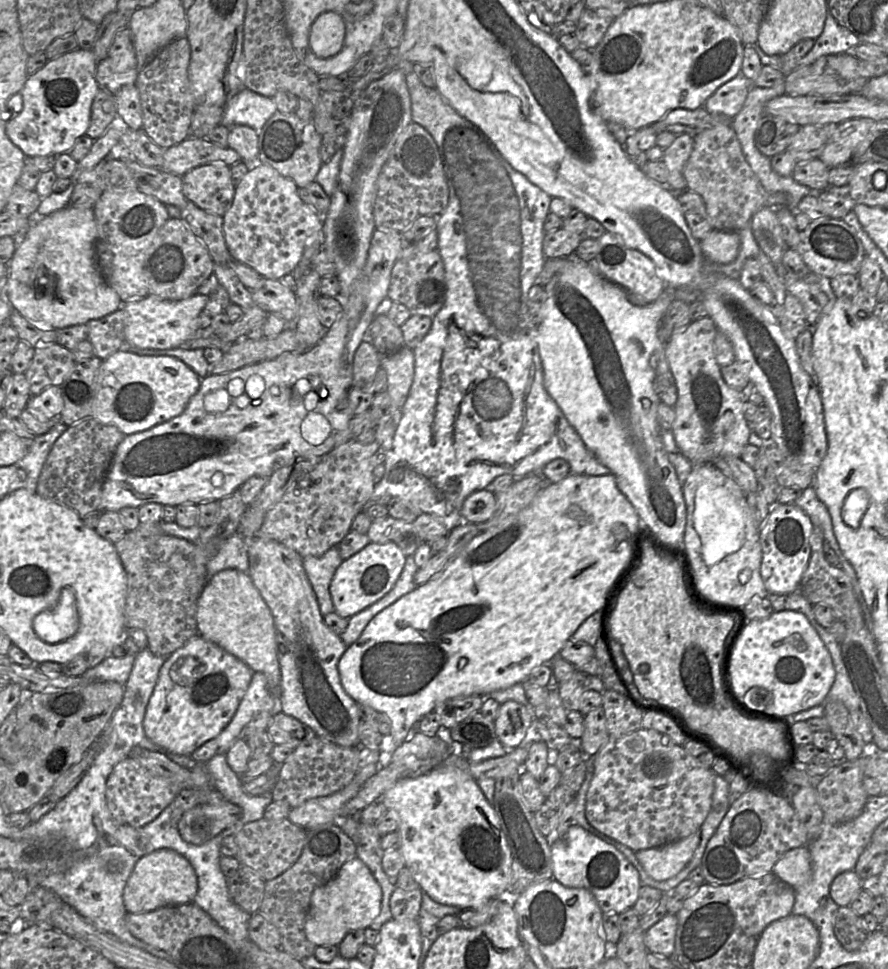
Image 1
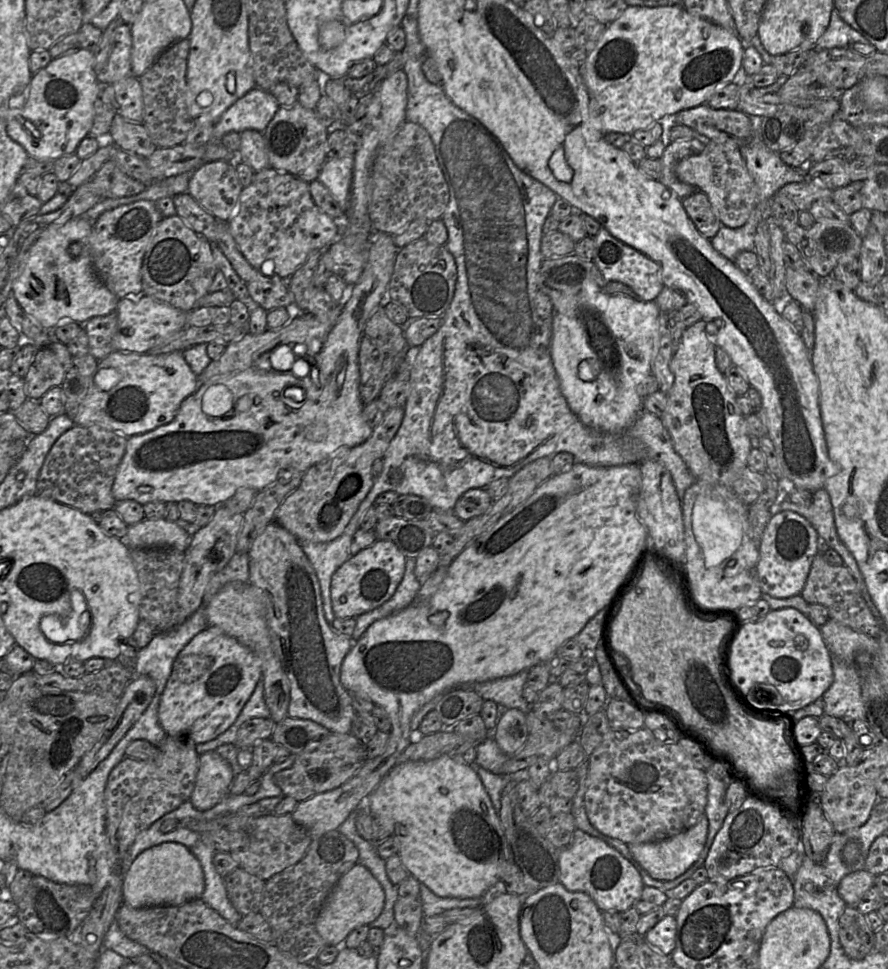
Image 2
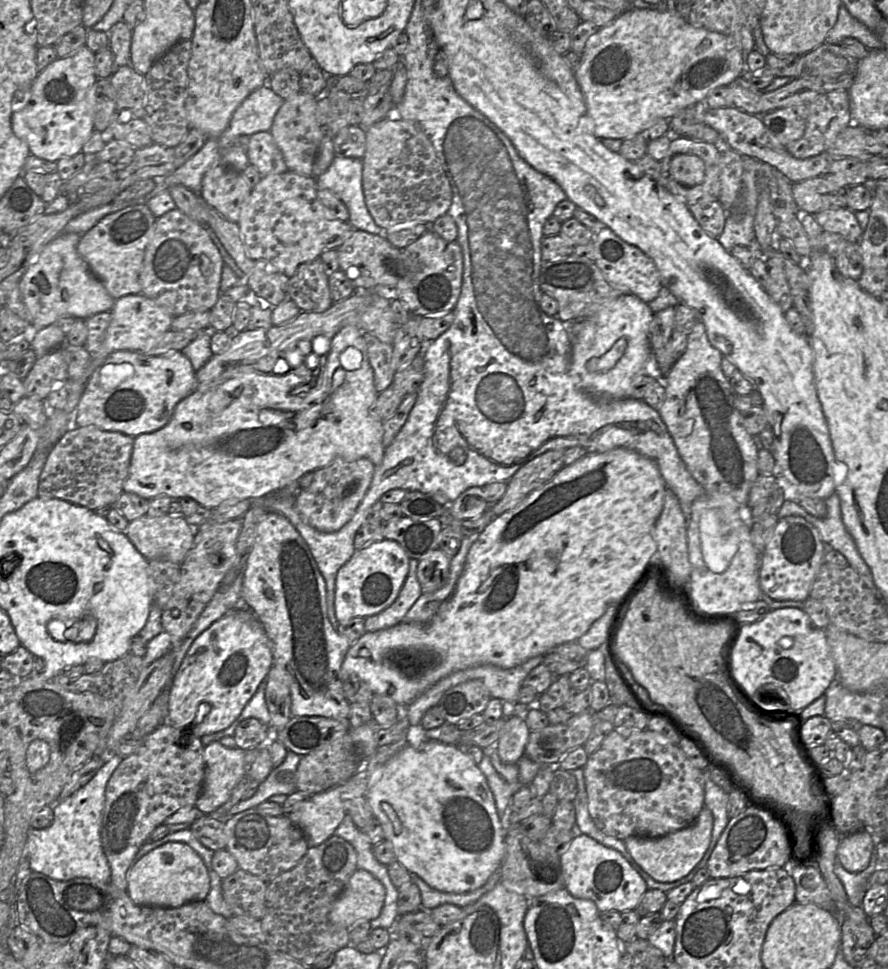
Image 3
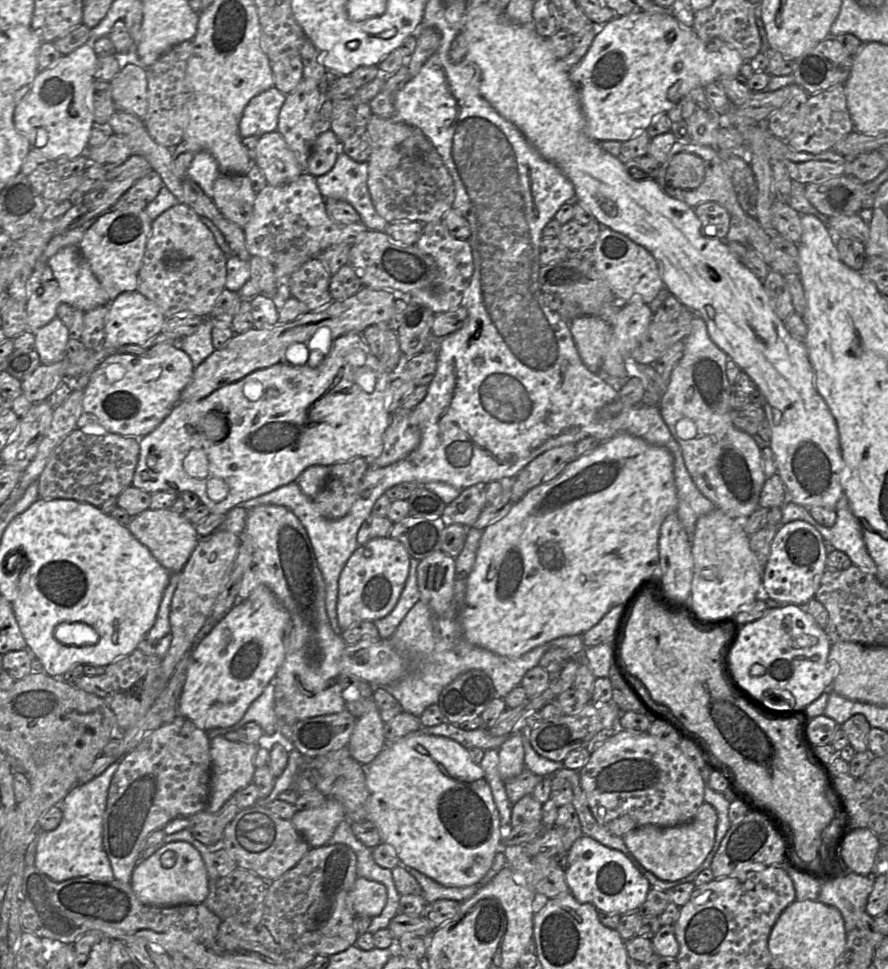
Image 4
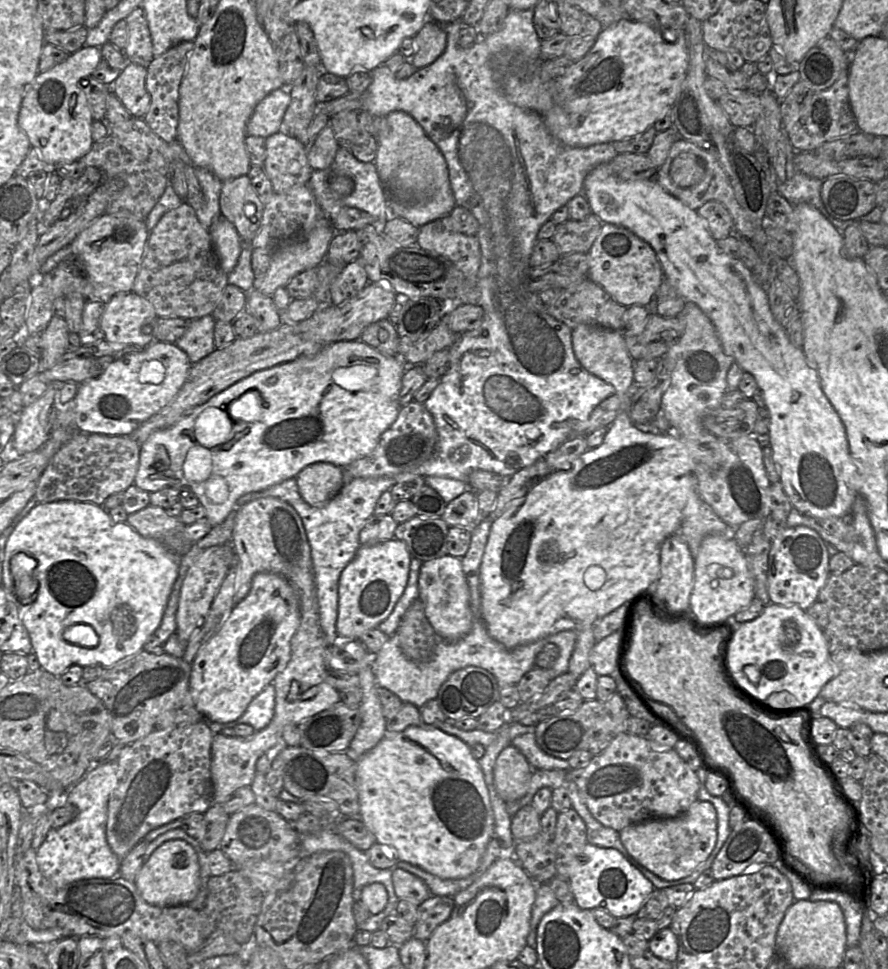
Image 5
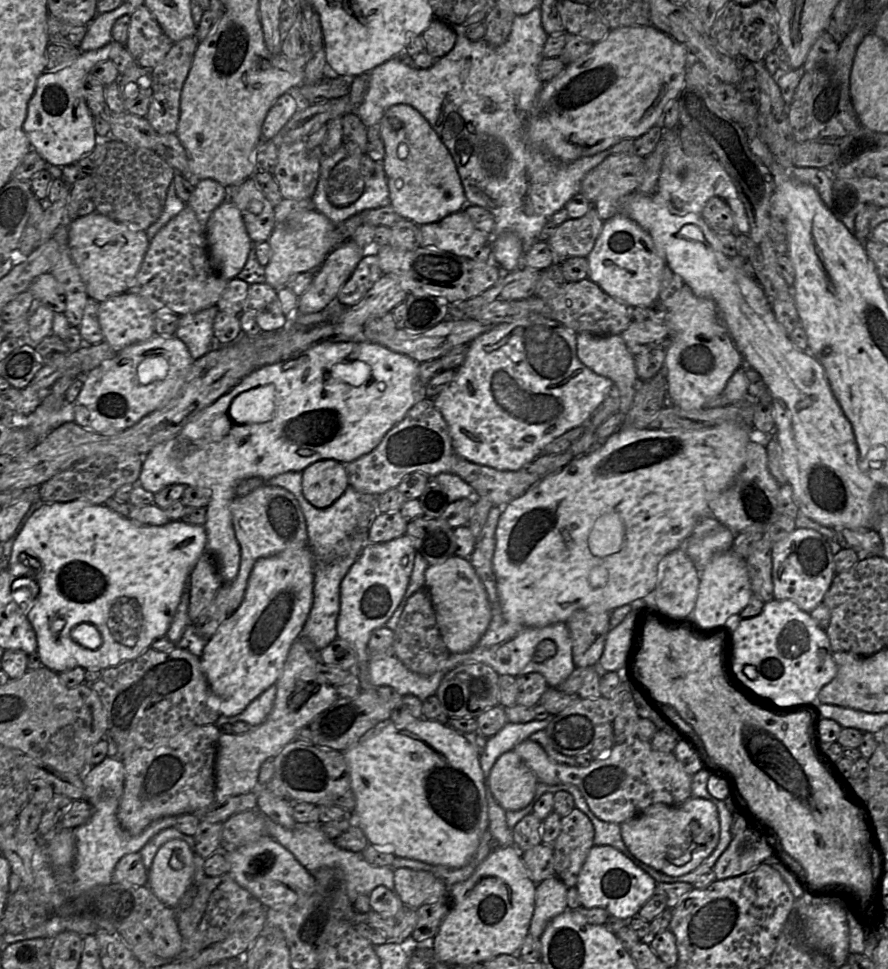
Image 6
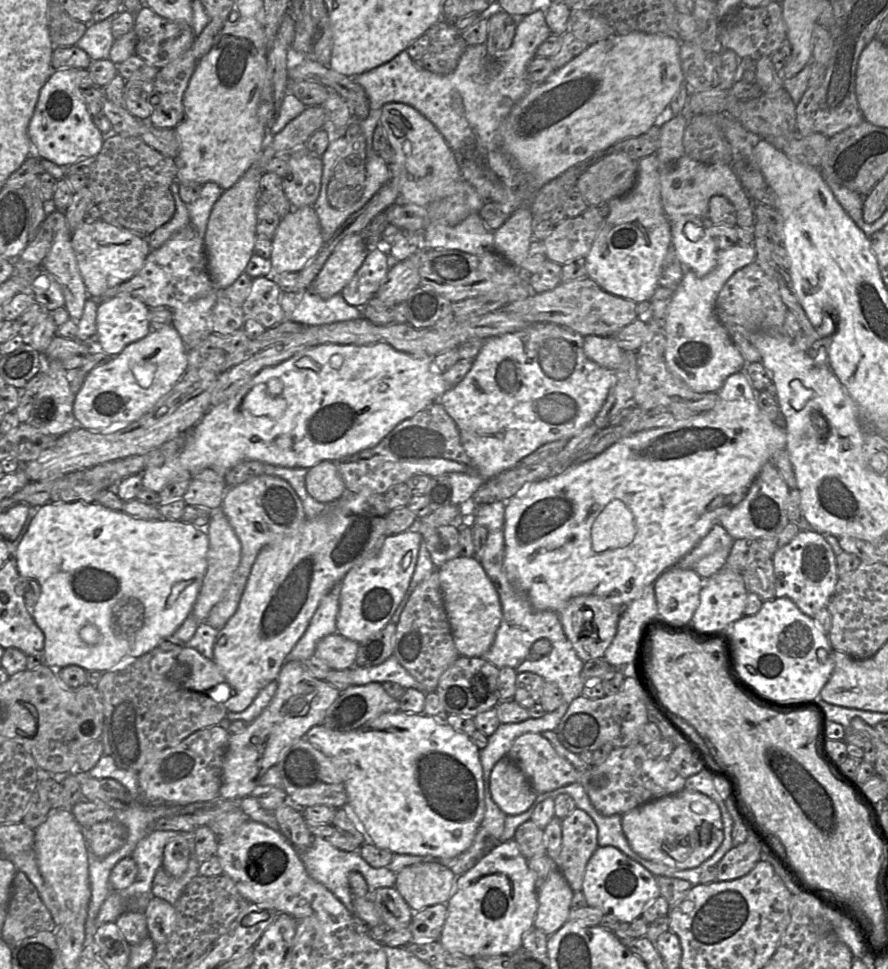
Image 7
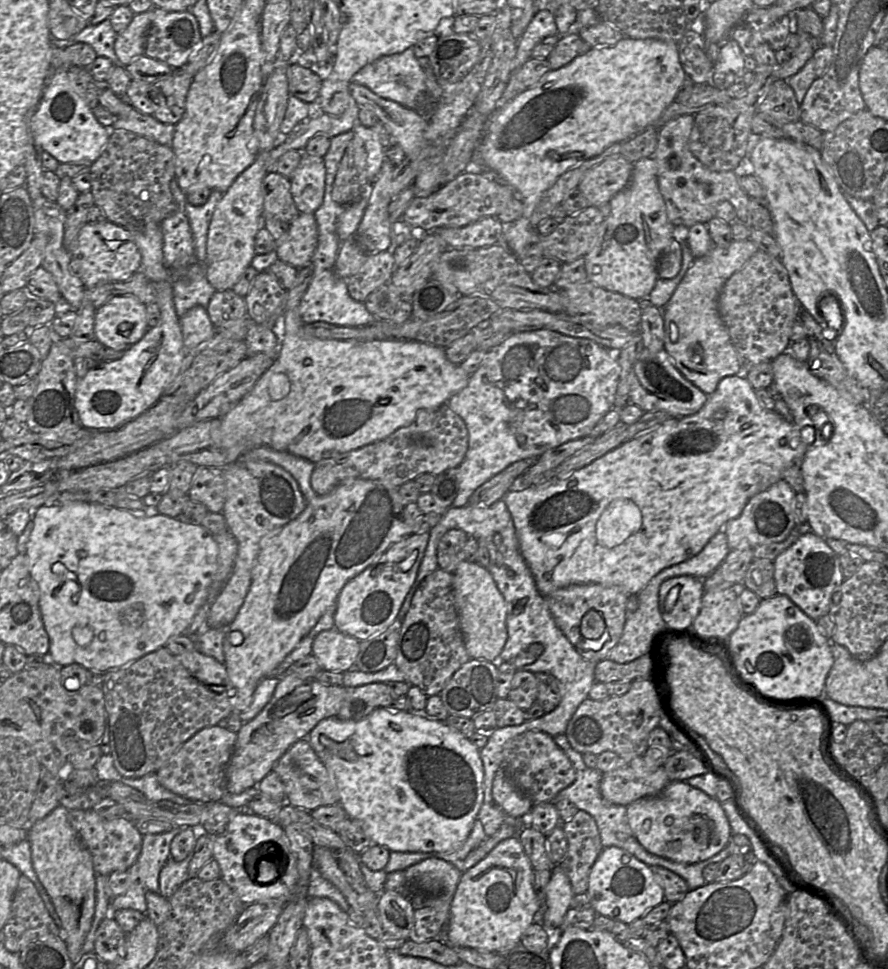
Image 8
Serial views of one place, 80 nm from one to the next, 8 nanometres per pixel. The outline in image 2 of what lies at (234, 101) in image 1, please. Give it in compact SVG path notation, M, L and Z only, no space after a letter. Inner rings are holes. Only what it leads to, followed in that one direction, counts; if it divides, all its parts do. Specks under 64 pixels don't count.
M255 87L225 110L214 123L211 142L220 143L221 138L229 132L241 133L244 130L256 130L262 133L279 108L280 105L270 91Z

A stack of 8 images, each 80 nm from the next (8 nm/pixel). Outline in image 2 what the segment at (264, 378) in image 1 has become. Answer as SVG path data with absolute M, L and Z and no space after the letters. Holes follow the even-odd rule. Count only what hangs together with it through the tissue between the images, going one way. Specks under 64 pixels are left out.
M372 232L371 243L369 247L369 256L367 263L359 277L358 281L353 285L352 295L350 299L344 303L344 306L341 307L341 314L332 328L328 336L323 342L321 350L316 353L314 356L302 356L298 355L295 350L290 351L288 357L292 360L292 367L294 363L300 359L306 359L311 365L313 364L318 368L320 374L320 394L318 395L318 399L308 399L304 398L303 400L297 400L297 396L293 396L285 393L284 389L288 386L295 386L296 375L303 375L302 371L298 372L298 374L294 373L292 370L286 371L278 371L278 370L264 370L260 368L248 368L242 371L238 371L233 374L225 374L214 376L205 382L200 382L196 391L188 396L181 404L175 418L162 426L155 428L152 431L133 435L128 437L125 454L117 468L117 472L115 475L115 479L113 482L112 493L116 501L121 500L135 500L136 502L145 505L149 502L160 501L160 502L179 502L182 500L188 500L198 505L210 505L210 506L220 506L227 499L231 498L235 492L241 487L250 487L255 489L257 492L266 488L267 486L273 484L278 479L290 479L294 476L299 476L304 474L310 467L315 464L325 460L330 455L332 455L335 451L337 451L341 447L354 447L365 442L372 434L373 428L364 420L362 416L362 411L364 405L360 399L359 386L360 386L360 371L359 371L359 348L360 341L364 336L364 329L367 321L372 316L372 314L378 309L381 305L382 299L387 296L387 288L389 282L391 280L393 271L394 271L394 261L396 258L396 254L399 248L394 243L393 235L384 233L384 232ZM212 385L224 385L226 386L233 395L233 408L223 416L214 417L205 414L202 410L202 399L205 392ZM242 396L248 396L251 400L251 406L248 410L244 412L236 411L234 407L234 403Z

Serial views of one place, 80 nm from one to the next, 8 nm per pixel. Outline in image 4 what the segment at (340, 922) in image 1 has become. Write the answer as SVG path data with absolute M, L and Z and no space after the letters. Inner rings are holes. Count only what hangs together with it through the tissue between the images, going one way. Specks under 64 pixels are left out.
M358 877L351 890L351 908L356 915L374 918L379 916L387 903L386 886L377 881Z

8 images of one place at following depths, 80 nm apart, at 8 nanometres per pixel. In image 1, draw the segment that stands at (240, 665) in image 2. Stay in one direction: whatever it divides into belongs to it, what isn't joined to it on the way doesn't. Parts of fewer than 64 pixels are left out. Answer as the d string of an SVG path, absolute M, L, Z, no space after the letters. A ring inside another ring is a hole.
M197 634L166 657L146 708L146 736L169 753L191 755L227 726L252 675L244 662Z

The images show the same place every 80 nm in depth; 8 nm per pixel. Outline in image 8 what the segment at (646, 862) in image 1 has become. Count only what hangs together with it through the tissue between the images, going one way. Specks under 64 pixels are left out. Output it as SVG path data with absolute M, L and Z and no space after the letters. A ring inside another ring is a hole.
M671 781L659 794L629 804L627 819L648 852L678 863L693 864L713 857L726 847L732 835L721 803L686 781Z

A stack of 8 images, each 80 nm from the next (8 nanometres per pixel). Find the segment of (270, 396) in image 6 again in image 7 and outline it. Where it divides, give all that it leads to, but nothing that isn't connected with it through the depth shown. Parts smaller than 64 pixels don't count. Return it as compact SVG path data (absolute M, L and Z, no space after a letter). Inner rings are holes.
M266 383L253 387L243 398L241 408L254 416L280 417L286 409L286 401L281 396L268 392Z

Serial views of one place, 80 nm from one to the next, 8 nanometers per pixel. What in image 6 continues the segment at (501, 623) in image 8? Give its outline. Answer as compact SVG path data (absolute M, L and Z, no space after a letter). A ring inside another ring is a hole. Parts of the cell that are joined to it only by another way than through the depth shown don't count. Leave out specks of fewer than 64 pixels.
M451 556L440 564L430 565L425 572L427 589L436 614L442 639L451 653L472 650L487 631L492 619L486 589L469 558Z

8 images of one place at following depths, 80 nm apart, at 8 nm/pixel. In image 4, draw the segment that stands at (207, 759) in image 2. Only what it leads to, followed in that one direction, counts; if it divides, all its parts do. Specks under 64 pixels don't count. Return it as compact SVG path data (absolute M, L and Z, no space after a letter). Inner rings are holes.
M222 735L210 740L211 781L206 812L216 814L237 791L249 785L255 771L258 743L228 741Z

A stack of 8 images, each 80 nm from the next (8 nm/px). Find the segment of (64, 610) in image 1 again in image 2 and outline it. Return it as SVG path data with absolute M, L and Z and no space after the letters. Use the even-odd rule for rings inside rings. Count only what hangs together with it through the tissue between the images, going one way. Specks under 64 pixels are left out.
M77 600L77 607L65 615L47 615L40 621L44 636L53 643L83 637L90 624L90 612L84 600Z

